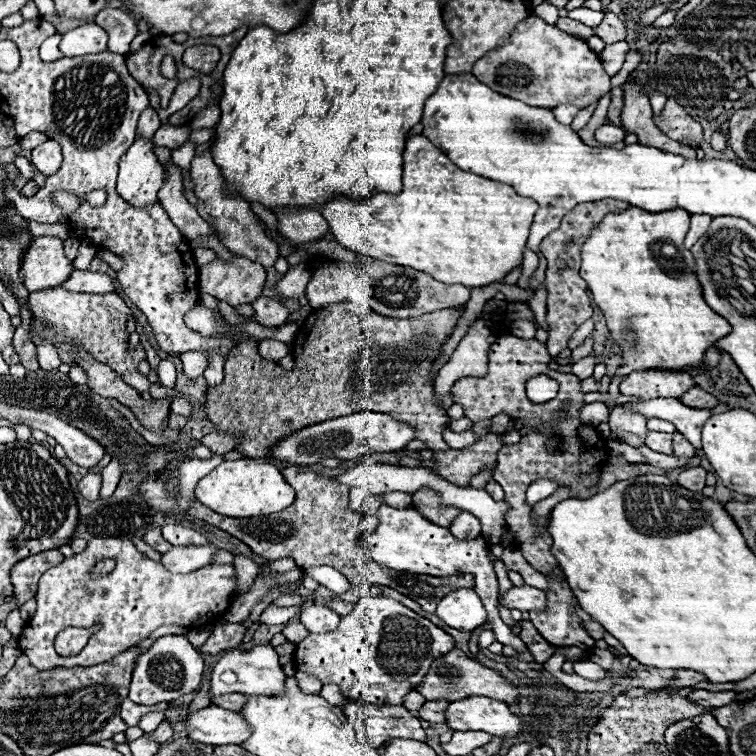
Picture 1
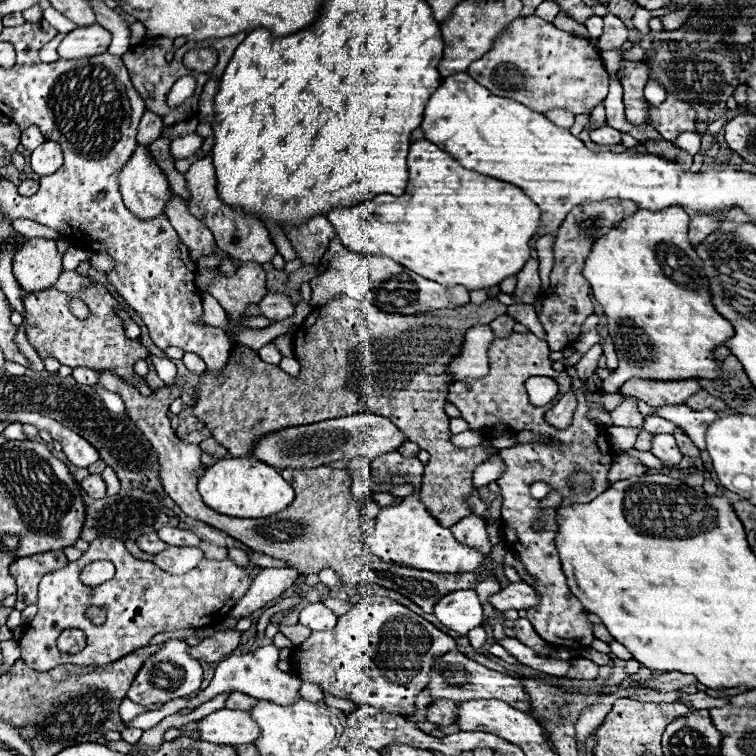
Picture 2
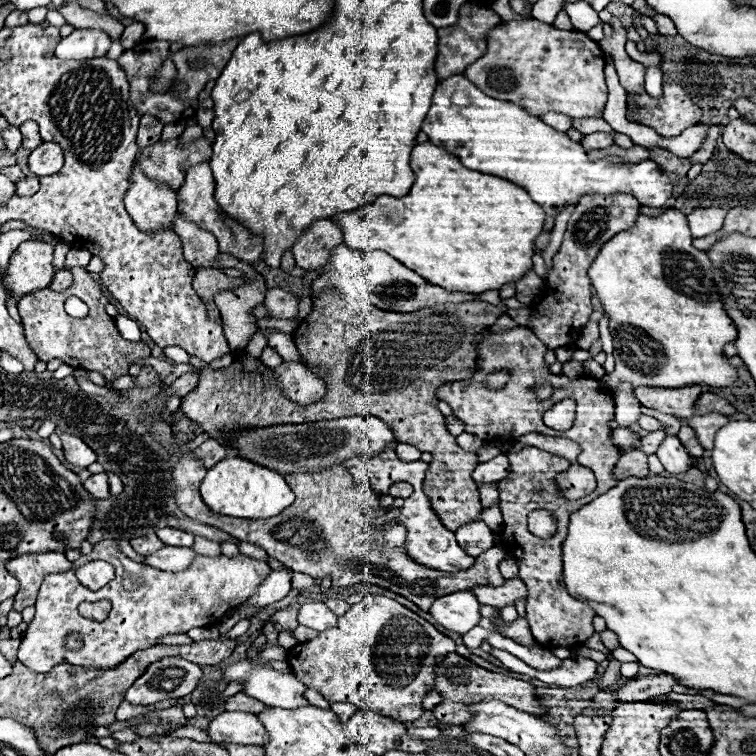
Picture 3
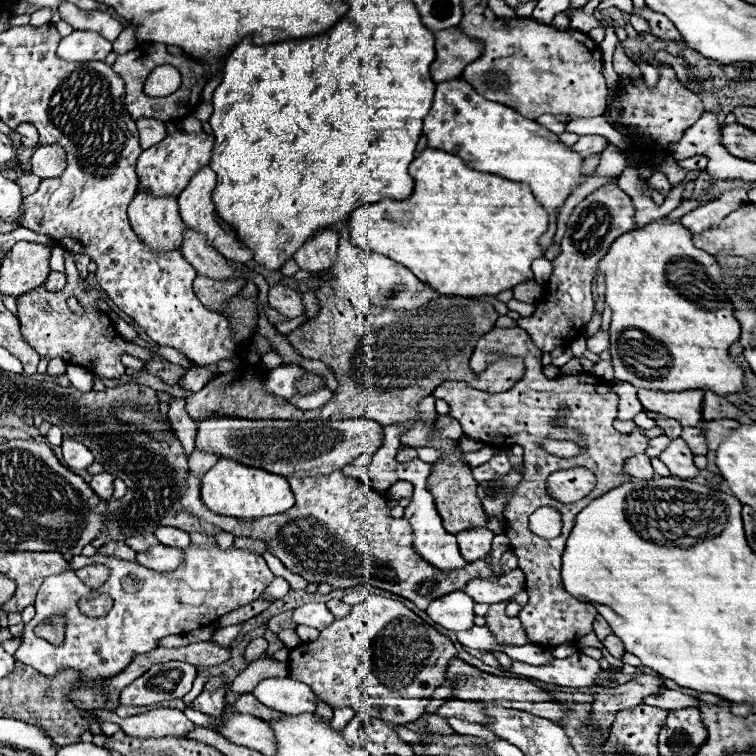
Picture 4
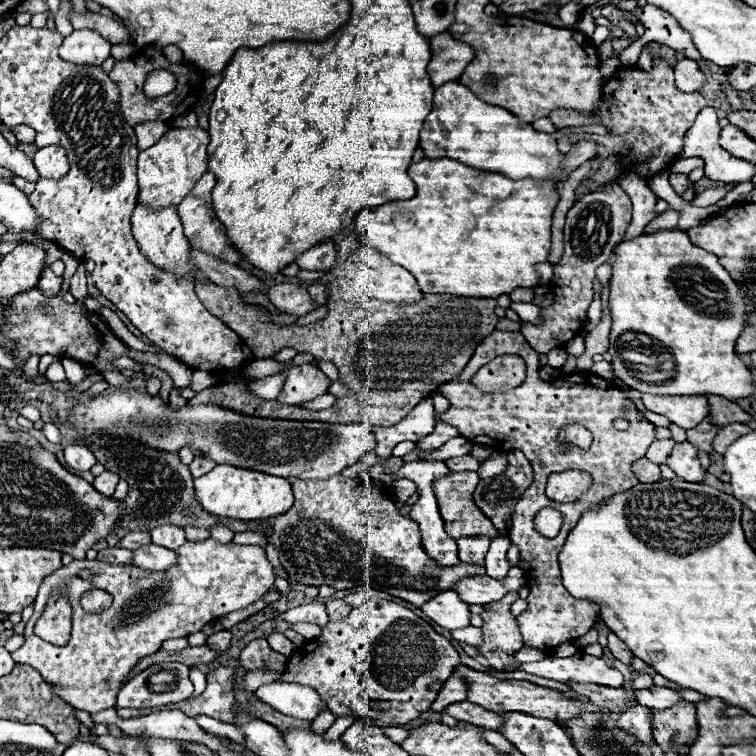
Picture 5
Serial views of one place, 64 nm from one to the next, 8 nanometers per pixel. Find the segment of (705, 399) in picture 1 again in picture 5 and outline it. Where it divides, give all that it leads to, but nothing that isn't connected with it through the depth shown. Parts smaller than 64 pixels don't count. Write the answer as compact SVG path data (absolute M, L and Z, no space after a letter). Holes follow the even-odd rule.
M708 396L708 404L710 404L710 414L708 418L714 424L732 424L732 422L748 422L752 420L738 404L722 398L722 396Z

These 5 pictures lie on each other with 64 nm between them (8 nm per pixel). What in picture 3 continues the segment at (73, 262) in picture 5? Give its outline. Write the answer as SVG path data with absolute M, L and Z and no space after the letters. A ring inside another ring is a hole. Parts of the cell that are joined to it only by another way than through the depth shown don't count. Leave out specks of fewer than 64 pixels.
M72 268L72 274L74 274L74 284L64 292L54 292L54 290L46 288L46 290L26 294L18 300L24 334L26 334L30 348L44 362L48 362L52 358L60 358L64 364L68 364L72 368L96 370L108 380L126 376L128 368L132 366L132 362L136 358L150 356L150 348L146 354L144 342L130 342L120 336L120 332L114 324L114 318L106 314L106 304L110 304L110 300L102 292L102 286L90 278L90 274L85 268ZM68 296L78 296L88 304L90 314L84 320L76 320L64 312L64 302Z

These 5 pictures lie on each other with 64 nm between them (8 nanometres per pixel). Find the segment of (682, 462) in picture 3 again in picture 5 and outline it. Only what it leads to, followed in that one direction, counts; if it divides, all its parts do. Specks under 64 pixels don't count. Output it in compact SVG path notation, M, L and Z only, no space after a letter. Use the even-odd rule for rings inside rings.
M676 442L666 464L686 482L702 482L706 470L698 462L698 450L690 442Z

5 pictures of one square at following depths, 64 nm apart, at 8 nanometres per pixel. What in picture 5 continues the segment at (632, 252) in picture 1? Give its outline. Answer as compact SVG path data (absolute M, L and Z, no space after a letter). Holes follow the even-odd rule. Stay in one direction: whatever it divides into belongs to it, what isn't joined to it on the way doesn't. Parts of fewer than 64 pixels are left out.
M656 230L652 234L640 234L632 240L620 242L612 252L612 278L610 278L610 312L612 312L612 332L610 332L610 356L616 376L630 388L652 394L670 396L724 396L728 400L746 398L754 392L750 370L740 362L734 352L734 342L744 330L744 302L740 296L734 300L730 314L706 316L696 310L690 302L692 296L700 302L704 290L710 282L720 282L727 293L738 294L738 286L718 262L718 258L698 246L694 246L684 230Z

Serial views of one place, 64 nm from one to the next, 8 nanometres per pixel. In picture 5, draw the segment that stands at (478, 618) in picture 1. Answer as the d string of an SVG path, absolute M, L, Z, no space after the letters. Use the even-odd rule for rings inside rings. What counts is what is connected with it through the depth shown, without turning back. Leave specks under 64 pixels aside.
M452 590L438 594L422 606L422 612L446 630L466 628L470 624L470 604L464 604Z

